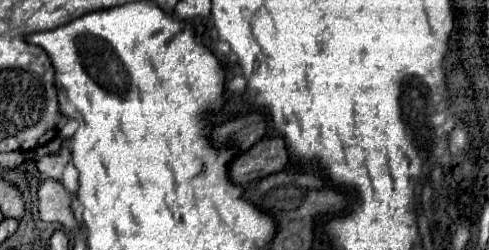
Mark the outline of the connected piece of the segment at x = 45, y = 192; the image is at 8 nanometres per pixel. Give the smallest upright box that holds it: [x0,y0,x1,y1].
[38,180,84,232]

